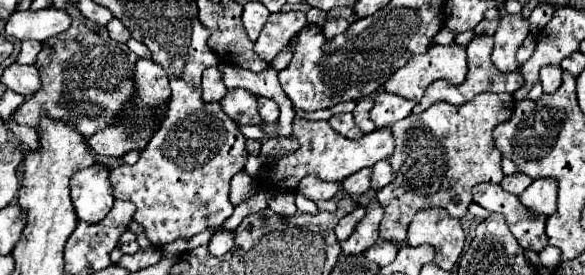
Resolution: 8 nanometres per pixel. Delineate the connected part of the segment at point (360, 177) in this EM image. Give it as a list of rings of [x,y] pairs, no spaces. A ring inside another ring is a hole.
[[[363,168],[351,176],[347,176],[343,182],[341,182],[343,190],[353,196],[353,198],[359,198],[361,194],[365,194],[369,188],[371,188],[371,168]]]

